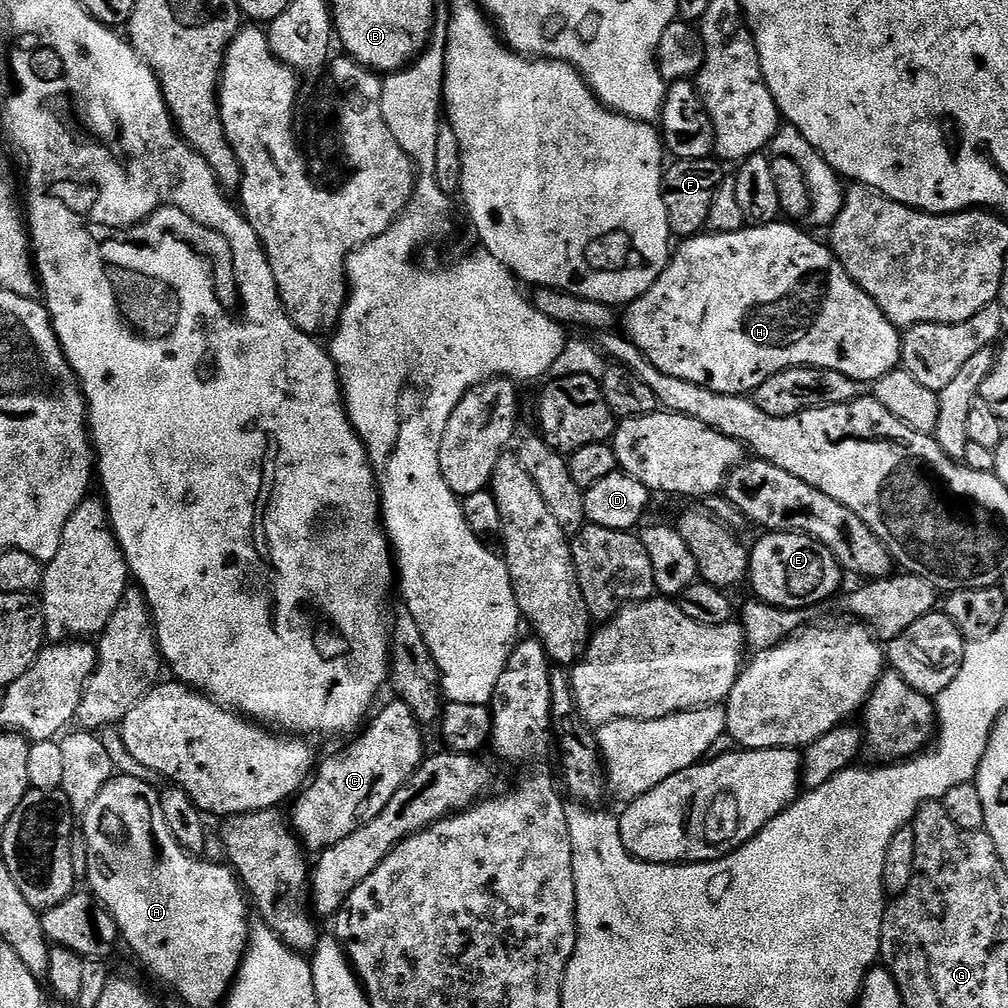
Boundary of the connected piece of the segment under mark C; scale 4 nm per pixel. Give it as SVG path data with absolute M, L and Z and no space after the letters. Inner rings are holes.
M392 698L378 712L367 721L366 727L345 752L319 761L314 775L291 805L290 823L309 853L319 854L334 846L334 842L342 842L342 838L354 834L356 828L366 826L366 822L374 822L374 818L386 810L386 802L402 790L404 783L426 759L421 721L404 700Z

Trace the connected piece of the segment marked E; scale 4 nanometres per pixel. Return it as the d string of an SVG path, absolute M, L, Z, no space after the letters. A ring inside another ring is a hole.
M768 532L761 536L756 545L751 545L748 558L748 580L756 591L755 599L779 608L809 610L839 590L842 569L822 542L800 532Z

